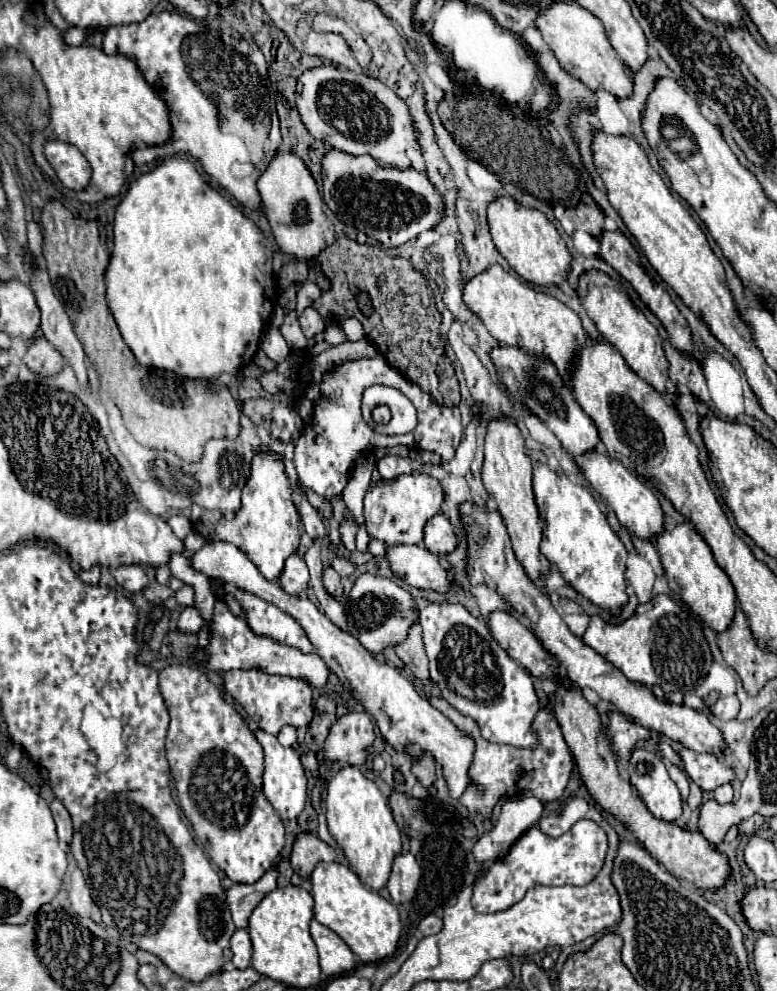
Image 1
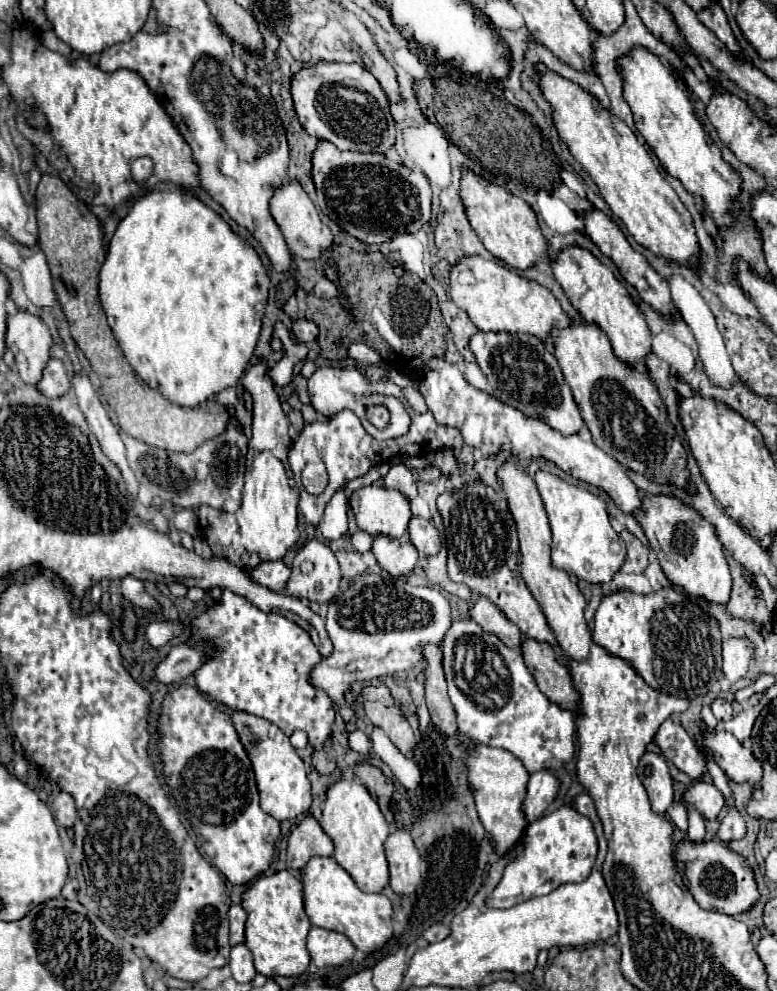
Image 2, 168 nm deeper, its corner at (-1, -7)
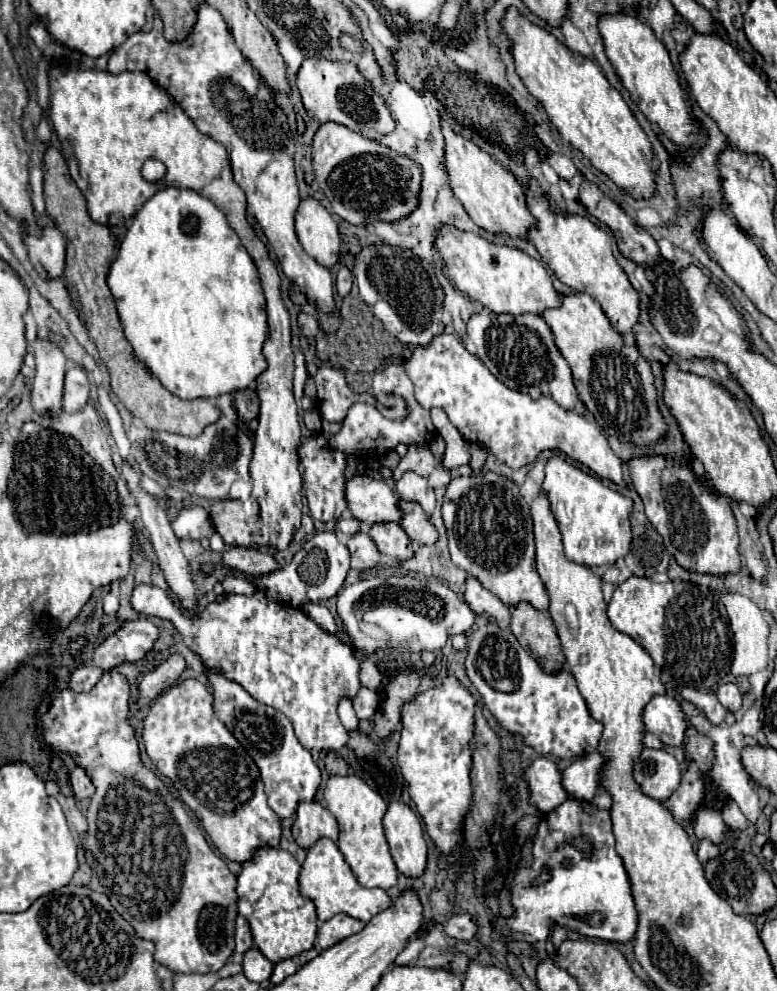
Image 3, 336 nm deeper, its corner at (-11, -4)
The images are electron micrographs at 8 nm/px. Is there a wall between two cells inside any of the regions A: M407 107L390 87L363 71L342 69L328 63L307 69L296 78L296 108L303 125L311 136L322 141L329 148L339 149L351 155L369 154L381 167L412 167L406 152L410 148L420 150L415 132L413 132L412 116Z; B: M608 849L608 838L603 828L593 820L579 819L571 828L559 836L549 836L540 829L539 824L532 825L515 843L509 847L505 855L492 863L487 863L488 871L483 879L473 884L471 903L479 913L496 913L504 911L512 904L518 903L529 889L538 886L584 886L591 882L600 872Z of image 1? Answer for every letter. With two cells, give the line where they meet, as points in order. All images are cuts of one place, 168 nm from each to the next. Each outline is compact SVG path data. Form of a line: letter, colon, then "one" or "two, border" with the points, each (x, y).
A: one
B: one

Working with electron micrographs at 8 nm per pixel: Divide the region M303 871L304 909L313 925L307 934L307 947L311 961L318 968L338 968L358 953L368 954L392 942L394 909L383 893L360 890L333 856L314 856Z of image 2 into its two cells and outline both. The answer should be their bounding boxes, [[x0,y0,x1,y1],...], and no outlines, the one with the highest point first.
[[301,856,394,953],[307,925,358,970]]

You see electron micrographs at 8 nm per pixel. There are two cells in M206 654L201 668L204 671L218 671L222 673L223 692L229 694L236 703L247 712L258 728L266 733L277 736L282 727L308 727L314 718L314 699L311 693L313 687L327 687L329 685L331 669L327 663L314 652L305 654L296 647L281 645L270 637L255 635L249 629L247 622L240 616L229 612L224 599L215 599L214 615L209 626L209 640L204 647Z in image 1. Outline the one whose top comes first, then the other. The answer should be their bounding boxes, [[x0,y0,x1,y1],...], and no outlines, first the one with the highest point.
[[201,599,331,687],[222,667,314,736]]

